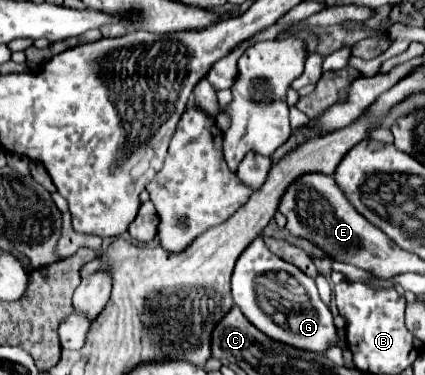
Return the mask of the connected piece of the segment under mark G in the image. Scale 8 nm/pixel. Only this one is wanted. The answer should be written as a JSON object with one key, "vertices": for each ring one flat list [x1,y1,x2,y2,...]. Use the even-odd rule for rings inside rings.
{"vertices":[[262,235,256,237,252,245,246,247,246,253,242,253,242,257,238,257,236,261,232,273,232,297,234,303,242,309,244,317,274,341,284,341,284,345,294,345,296,349,306,349,310,353,322,353,322,355,332,345,340,347,340,335,332,323,332,313,318,297,316,283,310,277,306,277,300,269,268,251,266,245,262,243],[272,273,282,273,282,277,272,277],[264,297,296,297,296,299,292,309,282,307,278,315,270,317,268,313,264,313]]}

